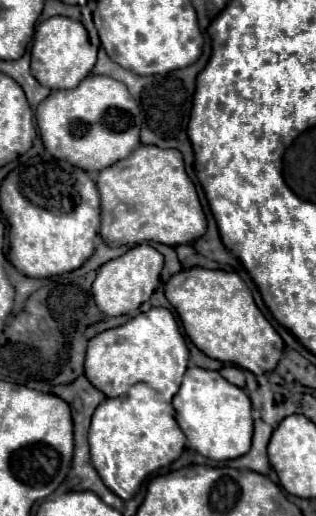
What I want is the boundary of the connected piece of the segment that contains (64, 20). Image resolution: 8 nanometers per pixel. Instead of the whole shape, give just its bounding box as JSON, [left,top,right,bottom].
[31,17,98,89]

